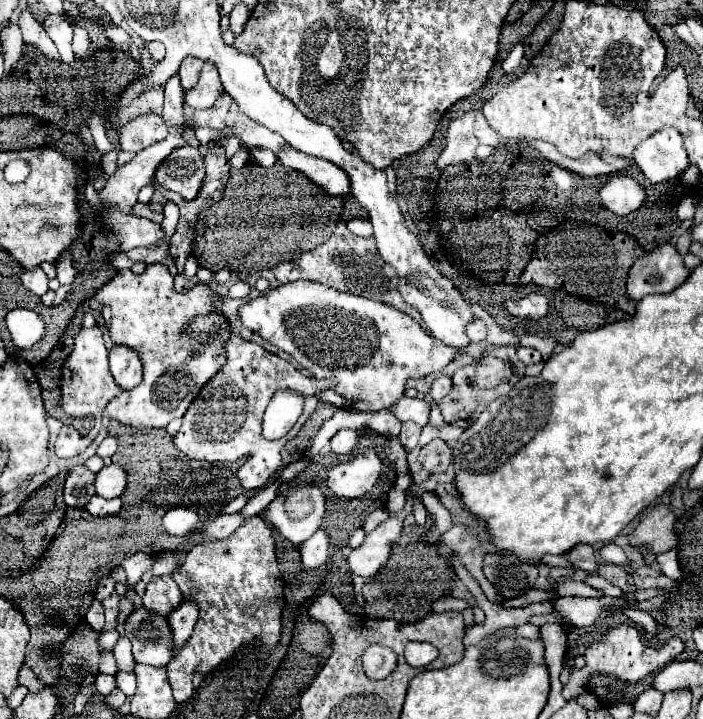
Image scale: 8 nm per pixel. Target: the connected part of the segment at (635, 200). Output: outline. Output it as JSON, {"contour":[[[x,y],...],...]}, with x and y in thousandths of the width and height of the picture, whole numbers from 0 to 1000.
{"contour":[[[898,246],[871,248],[853,266],[852,274],[861,291],[881,300],[895,299],[909,291],[919,275],[917,263]]]}

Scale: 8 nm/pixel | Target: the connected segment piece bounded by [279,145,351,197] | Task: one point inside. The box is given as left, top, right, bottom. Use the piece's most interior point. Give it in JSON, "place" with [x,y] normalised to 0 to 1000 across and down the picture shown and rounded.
{"place":[467,246]}

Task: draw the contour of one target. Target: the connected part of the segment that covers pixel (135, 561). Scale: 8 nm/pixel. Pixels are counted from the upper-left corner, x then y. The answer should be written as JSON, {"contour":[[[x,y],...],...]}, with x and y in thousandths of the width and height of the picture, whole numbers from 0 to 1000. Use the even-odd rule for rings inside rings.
{"contour":[[[195,766],[192,772],[186,772],[183,777],[175,780],[175,791],[178,791],[181,808],[183,808],[181,829],[186,832],[191,839],[189,850],[193,850],[202,843],[202,833],[191,821],[192,811],[195,811],[195,808],[201,805],[201,800],[203,800],[209,791],[215,791],[215,789],[218,789],[218,775],[215,775],[212,769],[206,769],[206,766]]]}

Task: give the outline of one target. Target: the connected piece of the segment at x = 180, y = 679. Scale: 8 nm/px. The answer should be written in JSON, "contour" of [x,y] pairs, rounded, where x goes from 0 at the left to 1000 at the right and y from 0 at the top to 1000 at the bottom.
{"contour":[[[357,719],[349,730],[343,730],[329,747],[314,755],[289,755],[277,758],[263,777],[257,794],[246,797],[255,819],[263,830],[272,830],[283,841],[283,864],[275,875],[275,883],[263,900],[252,905],[252,911],[238,925],[238,944],[243,950],[246,967],[252,978],[260,978],[272,969],[272,936],[280,930],[286,939],[300,936],[317,919],[331,914],[343,897],[357,894],[360,889],[371,892],[374,903],[388,903],[400,883],[400,853],[403,853],[403,805],[394,791],[391,777],[391,755],[385,750],[385,736],[368,722]]]}

